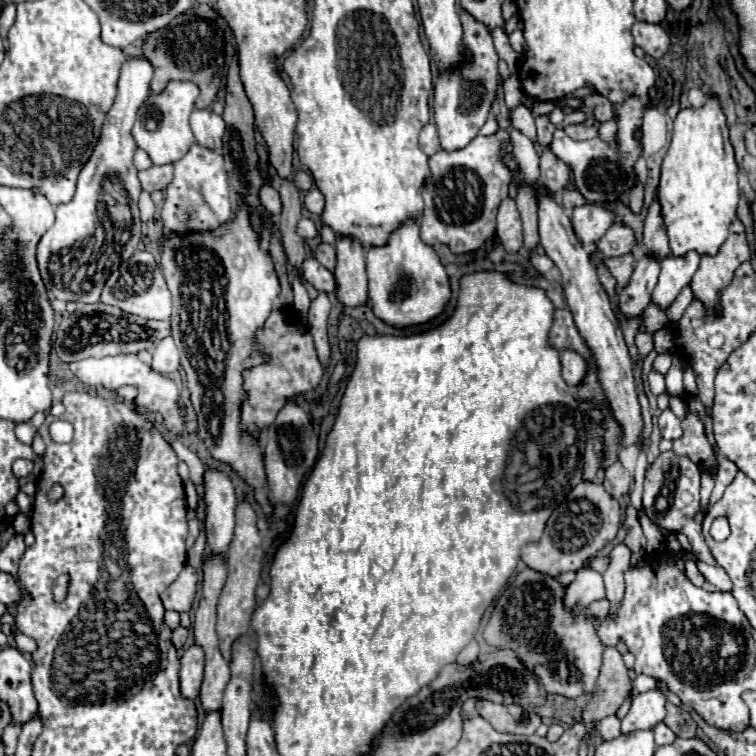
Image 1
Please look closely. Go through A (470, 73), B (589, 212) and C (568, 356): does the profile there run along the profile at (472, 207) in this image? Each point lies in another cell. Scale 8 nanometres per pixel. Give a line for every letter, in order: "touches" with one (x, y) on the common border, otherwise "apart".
A: touches (460, 147)
B: apart
C: apart

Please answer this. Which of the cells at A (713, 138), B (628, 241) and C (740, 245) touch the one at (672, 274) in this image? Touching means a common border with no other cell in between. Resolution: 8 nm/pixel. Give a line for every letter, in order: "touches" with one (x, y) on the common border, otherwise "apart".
A: touches (686, 253)
B: apart
C: touches (695, 270)

